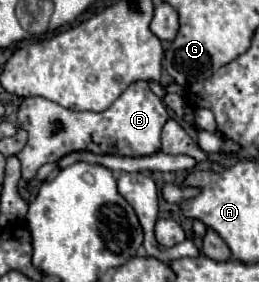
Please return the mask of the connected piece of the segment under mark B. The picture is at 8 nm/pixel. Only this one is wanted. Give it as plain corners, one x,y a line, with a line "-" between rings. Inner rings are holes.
147,81
131,83
119,99
105,111
71,111
43,97
29,97
19,103
17,125
29,133
29,141
17,155
23,165
23,179
33,179
41,165
57,161
73,151
91,151
95,155
153,155
161,149
161,129
169,119
163,101
149,89

